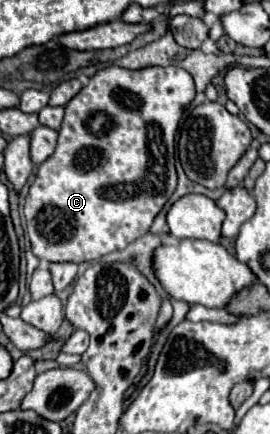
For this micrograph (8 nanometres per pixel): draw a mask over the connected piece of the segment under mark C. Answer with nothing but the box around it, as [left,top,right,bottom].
[27,66,195,262]

